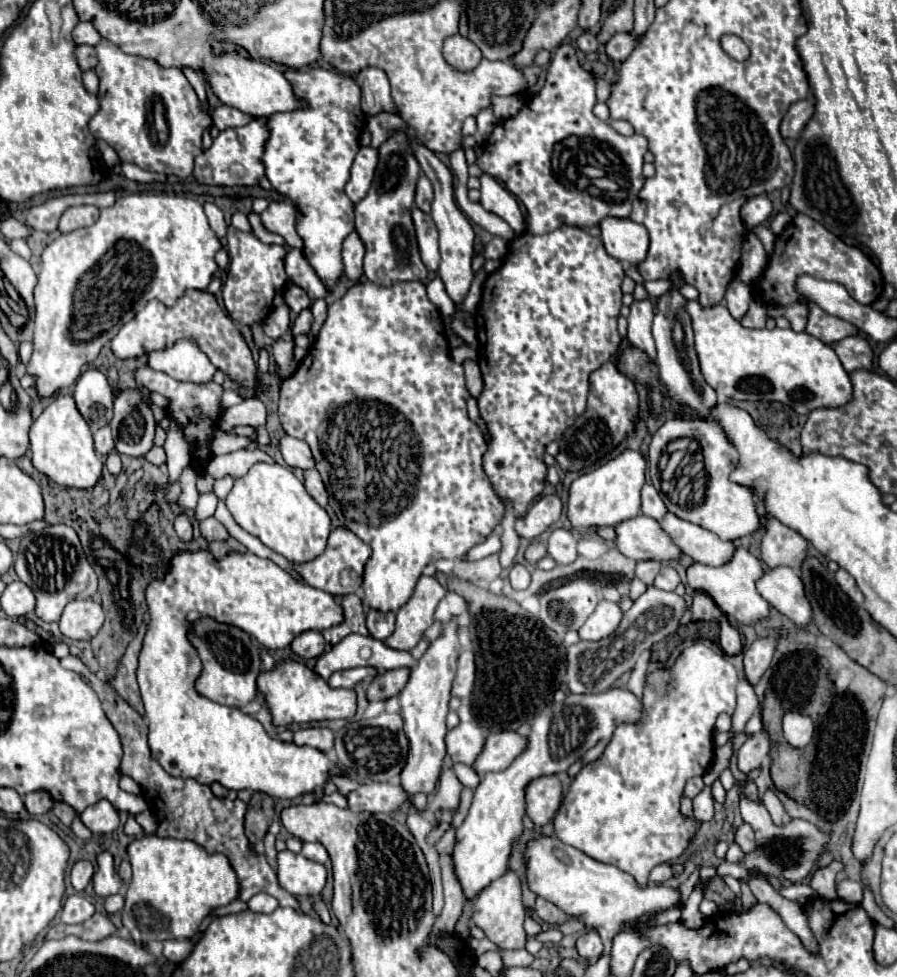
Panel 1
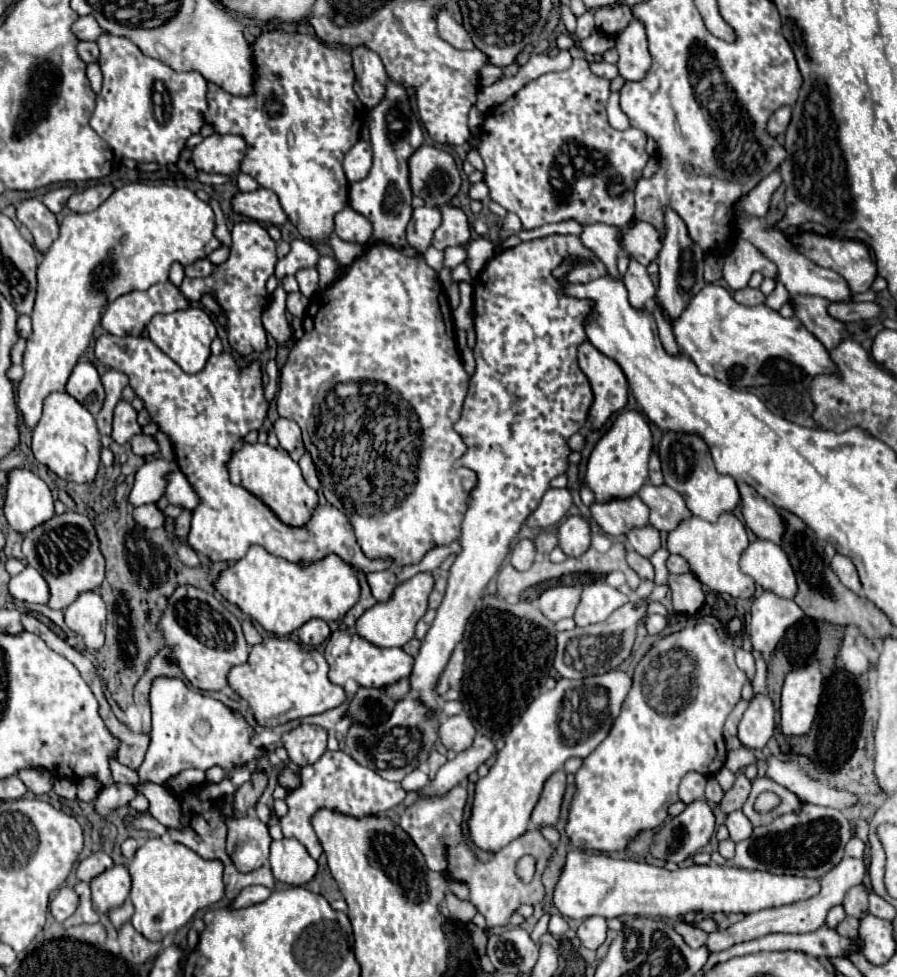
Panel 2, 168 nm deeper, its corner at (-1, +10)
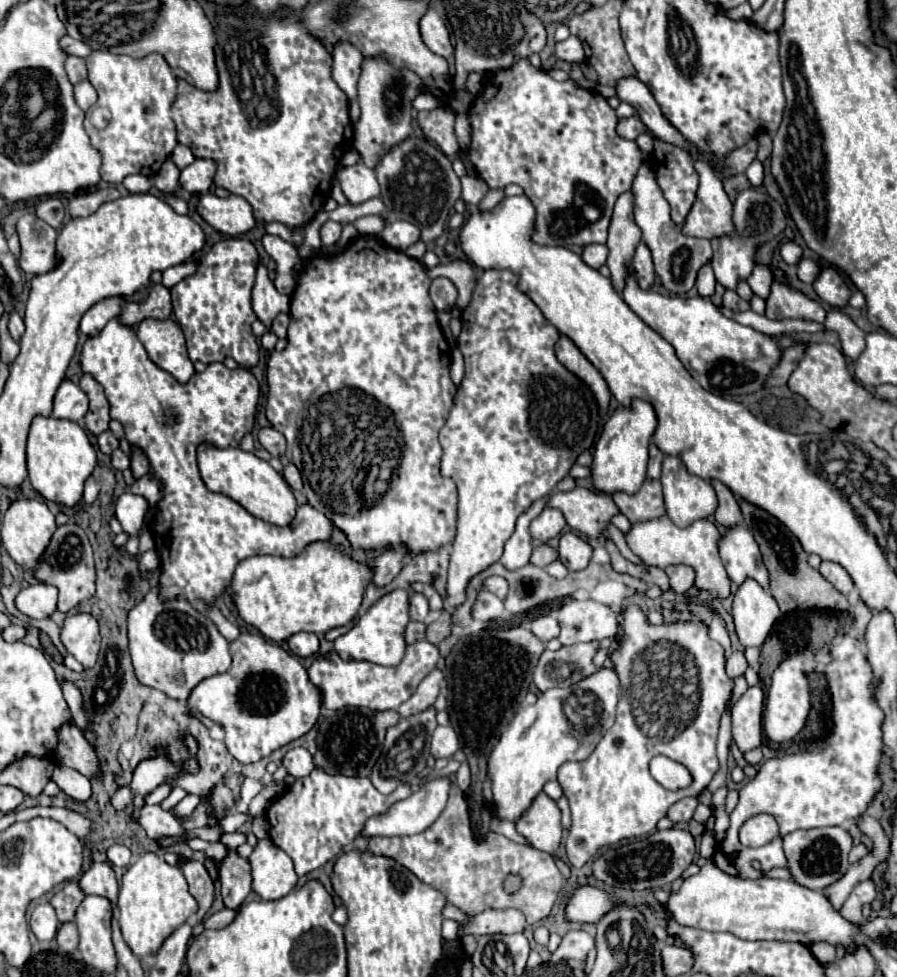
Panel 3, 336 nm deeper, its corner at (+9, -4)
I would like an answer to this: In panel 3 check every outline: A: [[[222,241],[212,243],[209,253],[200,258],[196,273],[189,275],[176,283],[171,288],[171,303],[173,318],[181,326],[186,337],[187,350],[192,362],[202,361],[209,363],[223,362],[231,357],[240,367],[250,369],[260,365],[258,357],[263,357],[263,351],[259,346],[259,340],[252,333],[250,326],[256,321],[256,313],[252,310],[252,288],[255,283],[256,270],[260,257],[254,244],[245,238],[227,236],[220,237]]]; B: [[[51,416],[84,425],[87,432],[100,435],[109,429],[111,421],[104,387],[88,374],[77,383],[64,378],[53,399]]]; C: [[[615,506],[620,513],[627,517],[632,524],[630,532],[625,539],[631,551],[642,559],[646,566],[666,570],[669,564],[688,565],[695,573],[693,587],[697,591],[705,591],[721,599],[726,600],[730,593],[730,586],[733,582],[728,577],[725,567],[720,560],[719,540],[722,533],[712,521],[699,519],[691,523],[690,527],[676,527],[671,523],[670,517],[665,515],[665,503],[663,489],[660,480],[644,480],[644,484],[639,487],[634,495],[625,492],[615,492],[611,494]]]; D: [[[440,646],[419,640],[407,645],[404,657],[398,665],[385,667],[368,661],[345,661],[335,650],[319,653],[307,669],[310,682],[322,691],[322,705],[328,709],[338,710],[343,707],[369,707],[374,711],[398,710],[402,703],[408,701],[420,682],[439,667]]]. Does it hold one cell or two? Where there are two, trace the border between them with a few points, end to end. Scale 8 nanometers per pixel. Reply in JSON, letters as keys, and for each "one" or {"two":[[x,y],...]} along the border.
{"A":"one","B":{"two":[[78,382],[77,384],[88,400],[88,408],[82,419],[83,424]]},"C":{"two":[[664,514],[648,519],[632,524]]},"D":"one"}

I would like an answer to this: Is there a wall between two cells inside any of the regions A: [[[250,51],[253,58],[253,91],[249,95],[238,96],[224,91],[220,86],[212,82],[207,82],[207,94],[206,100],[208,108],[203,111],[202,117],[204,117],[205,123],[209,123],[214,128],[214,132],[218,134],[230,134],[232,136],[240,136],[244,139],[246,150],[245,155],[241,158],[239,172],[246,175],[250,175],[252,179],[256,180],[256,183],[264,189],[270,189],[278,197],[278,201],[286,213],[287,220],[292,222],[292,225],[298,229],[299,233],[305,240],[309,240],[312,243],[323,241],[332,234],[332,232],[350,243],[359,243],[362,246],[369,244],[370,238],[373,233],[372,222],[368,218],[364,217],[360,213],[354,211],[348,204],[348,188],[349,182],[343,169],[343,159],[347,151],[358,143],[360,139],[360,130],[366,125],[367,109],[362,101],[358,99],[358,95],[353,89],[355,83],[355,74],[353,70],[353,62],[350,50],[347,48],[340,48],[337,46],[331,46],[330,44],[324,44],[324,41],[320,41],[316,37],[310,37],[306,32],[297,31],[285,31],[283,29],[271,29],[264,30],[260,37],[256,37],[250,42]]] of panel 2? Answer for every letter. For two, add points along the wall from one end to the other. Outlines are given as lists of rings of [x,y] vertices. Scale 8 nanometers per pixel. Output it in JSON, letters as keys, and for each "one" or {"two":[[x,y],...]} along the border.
{"A":{"two":[[348,204],[333,217],[333,231]]}}

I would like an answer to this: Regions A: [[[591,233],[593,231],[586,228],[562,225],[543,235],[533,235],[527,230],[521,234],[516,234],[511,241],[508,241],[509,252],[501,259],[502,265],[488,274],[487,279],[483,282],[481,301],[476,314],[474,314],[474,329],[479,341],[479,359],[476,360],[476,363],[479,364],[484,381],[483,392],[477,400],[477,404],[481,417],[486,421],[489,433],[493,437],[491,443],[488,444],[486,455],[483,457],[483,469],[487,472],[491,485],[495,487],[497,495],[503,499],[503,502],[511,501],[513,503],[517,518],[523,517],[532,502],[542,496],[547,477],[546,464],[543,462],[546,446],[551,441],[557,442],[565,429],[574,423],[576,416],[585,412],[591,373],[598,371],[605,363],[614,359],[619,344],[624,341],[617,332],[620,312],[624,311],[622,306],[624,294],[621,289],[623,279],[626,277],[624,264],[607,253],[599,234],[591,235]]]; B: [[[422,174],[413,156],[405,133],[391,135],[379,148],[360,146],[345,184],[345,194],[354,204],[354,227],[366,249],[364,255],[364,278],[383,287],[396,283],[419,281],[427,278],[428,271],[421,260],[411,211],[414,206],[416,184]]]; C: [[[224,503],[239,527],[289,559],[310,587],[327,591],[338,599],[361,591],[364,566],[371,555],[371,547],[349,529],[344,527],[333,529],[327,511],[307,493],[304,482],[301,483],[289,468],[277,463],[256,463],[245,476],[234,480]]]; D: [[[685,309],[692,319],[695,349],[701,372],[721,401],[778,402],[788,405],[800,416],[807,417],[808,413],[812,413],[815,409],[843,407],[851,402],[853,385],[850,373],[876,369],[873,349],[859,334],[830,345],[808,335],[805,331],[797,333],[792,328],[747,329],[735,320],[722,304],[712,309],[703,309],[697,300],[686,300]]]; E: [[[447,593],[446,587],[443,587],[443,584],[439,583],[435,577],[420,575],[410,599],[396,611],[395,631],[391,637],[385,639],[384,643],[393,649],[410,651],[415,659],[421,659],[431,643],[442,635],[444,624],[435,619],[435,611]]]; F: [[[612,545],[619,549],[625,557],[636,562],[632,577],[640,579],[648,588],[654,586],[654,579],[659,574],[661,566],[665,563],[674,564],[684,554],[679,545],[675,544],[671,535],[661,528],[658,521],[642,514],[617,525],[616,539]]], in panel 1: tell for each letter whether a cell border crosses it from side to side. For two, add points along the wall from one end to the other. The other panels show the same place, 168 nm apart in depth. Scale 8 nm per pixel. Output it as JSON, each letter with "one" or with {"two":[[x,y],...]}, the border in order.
{"A":"one","B":{"two":[[378,148],[377,164],[369,188],[364,197],[354,204]]},"C":{"two":[[333,529],[327,537],[326,547],[323,552],[308,562],[294,564]]},"D":{"two":[[830,345],[842,366],[849,373]]},"E":{"two":[[435,619],[422,635],[410,651]]},"F":{"two":[[636,562],[654,560],[662,565]]}}

